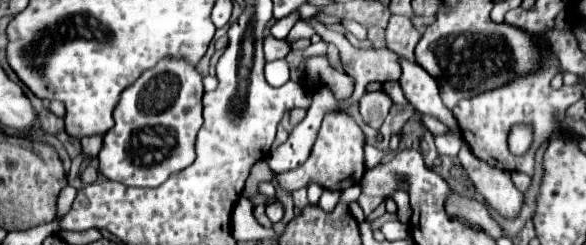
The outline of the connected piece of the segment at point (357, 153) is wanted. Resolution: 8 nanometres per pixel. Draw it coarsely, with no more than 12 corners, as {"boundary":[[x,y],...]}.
{"boundary":[[335,107],[309,159],[279,187],[341,191],[365,173],[365,135]]}

